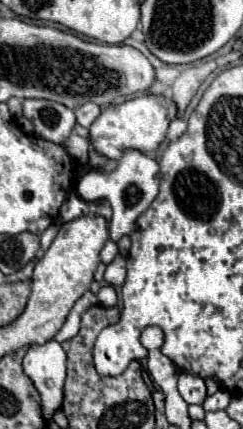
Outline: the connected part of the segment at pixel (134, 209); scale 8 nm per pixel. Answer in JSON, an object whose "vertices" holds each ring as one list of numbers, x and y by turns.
{"vertices":[[129,149,123,153,123,157,117,161,117,167,109,173,105,171,89,171,85,173,77,183,77,193,85,201,99,201,107,199,113,207,113,219,109,223,109,237,111,241,119,241,123,235,133,233,135,219,139,213,143,213,151,201,157,197,159,191,159,163,155,157,141,153,137,149]]}

